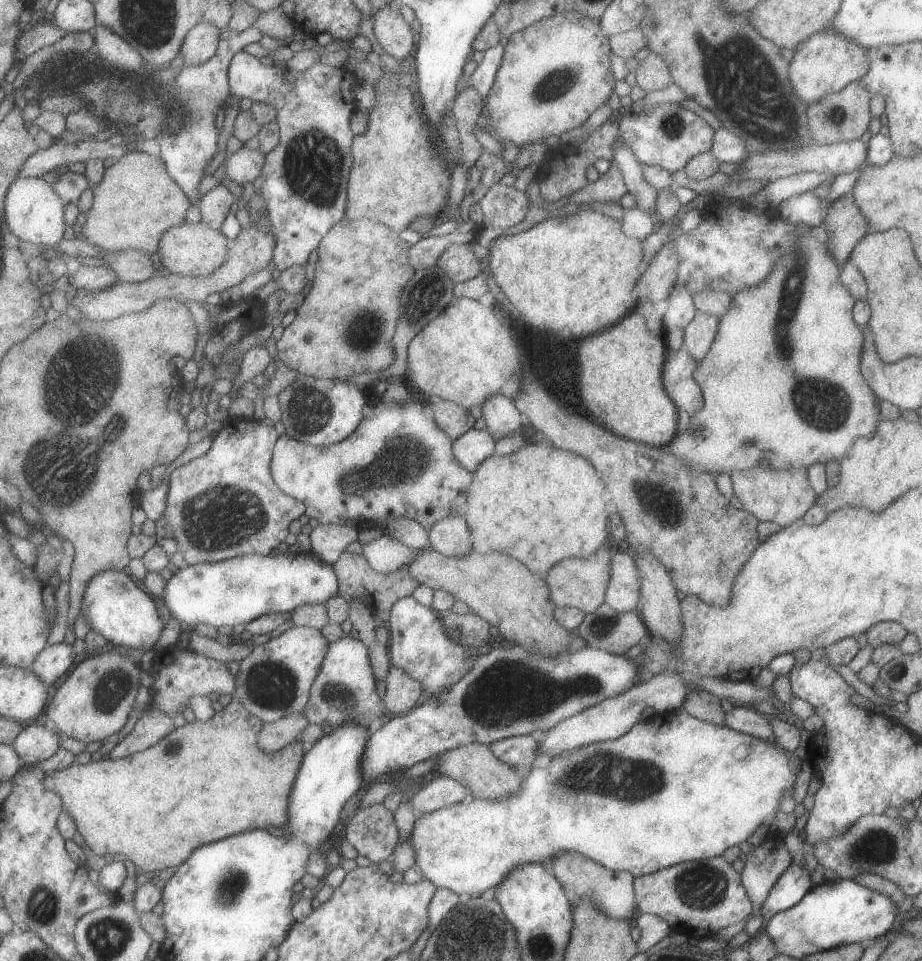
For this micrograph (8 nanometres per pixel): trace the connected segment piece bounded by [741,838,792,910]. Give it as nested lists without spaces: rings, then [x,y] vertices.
[[[768,838],[743,857],[745,867],[741,872],[741,881],[748,898],[758,910],[780,875],[790,866],[791,855],[782,838],[778,840],[778,844],[774,838]]]

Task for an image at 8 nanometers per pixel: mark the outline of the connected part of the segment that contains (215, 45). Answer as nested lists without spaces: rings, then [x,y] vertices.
[[[204,20],[191,30],[183,46],[184,66],[207,63],[218,54],[223,31],[213,22]]]

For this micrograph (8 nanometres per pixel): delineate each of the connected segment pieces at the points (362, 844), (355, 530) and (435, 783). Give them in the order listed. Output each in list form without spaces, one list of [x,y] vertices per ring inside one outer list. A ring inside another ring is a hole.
[[[385,801],[359,809],[347,825],[347,838],[374,863],[392,860],[400,842],[394,807]]]
[[[320,524],[311,532],[313,550],[326,562],[335,565],[351,544],[360,540],[360,527]]]
[[[442,775],[413,792],[408,801],[411,801],[415,814],[422,816],[452,806],[462,801],[468,794],[470,789],[460,781]]]

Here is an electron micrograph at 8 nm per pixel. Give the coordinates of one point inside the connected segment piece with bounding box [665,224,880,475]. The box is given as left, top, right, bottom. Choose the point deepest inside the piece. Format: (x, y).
(782, 384)

